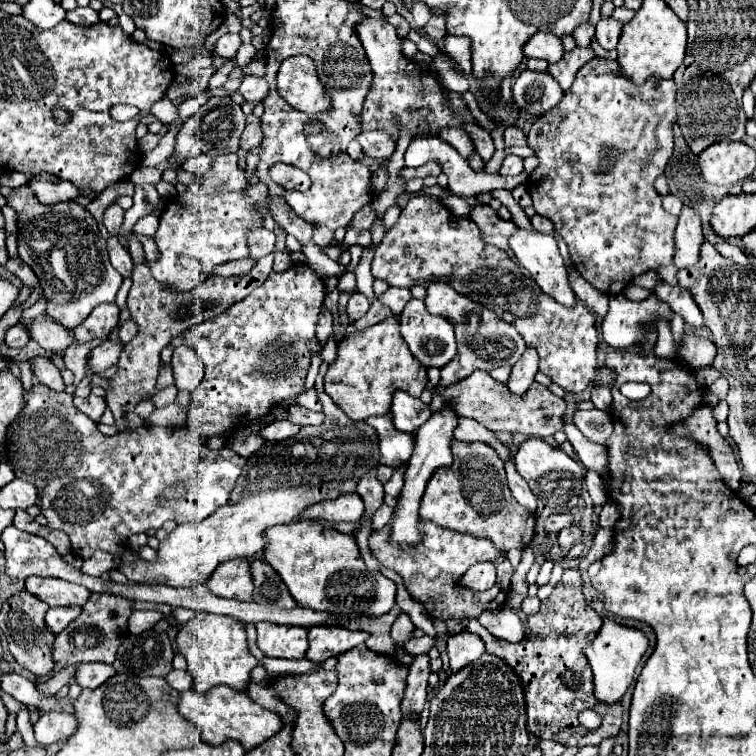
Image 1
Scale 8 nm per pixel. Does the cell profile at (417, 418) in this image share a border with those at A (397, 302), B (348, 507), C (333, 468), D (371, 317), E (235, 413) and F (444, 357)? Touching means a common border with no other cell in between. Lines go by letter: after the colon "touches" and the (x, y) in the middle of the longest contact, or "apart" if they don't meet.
A: apart
B: apart
C: apart
D: apart
E: apart
F: apart

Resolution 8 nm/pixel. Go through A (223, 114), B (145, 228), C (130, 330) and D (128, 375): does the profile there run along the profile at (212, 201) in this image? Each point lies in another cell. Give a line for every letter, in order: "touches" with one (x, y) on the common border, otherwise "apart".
A: touches (224, 154)
B: touches (158, 227)
C: apart
D: touches (171, 285)

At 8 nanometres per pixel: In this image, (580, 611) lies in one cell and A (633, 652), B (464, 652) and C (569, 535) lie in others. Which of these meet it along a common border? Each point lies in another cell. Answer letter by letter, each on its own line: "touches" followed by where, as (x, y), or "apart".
A: touches (592, 670)
B: touches (478, 637)
C: apart

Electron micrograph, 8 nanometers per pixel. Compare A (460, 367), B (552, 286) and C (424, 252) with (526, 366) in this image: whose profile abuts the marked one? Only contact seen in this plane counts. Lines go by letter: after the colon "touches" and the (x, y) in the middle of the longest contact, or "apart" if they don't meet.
A: touches (520, 356)
B: apart
C: touches (538, 355)

